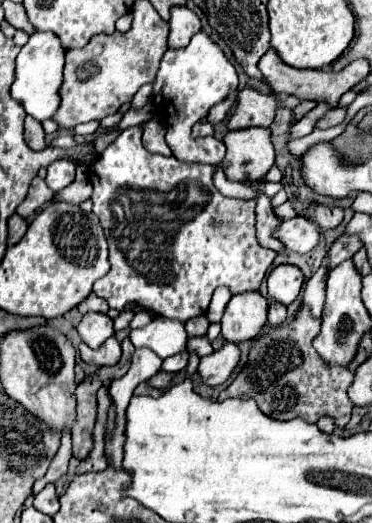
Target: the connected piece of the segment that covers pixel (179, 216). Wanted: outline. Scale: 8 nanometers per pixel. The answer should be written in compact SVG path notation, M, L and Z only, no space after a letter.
M133 126L133 128L127 128L123 130L117 140L113 144L107 146L107 150L95 158L95 162L89 166L89 182L93 184L93 212L99 216L101 220L101 226L105 230L105 238L107 238L107 244L109 244L109 262L111 262L111 270L107 276L99 278L93 286L93 292L101 298L105 298L109 302L111 308L117 308L119 312L123 310L123 306L127 302L135 302L139 306L145 306L149 308L153 314L157 316L165 316L165 318L175 318L179 322L185 322L189 318L195 318L199 314L203 314L211 302L211 294L217 286L229 286L231 294L239 294L239 292L247 292L247 290L259 290L269 266L273 264L277 252L269 250L269 248L263 248L259 242L257 242L257 234L255 234L255 206L257 206L257 200L237 200L237 198L227 198L223 196L215 184L213 184L213 176L217 172L217 166L211 166L211 164L189 164L189 162L181 162L173 156L161 156L161 154L149 154L143 144L141 144L141 128L139 126Z

